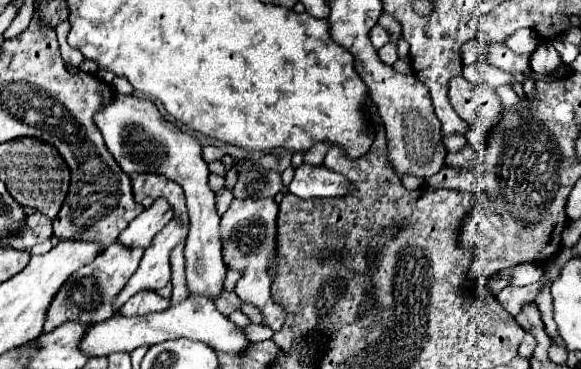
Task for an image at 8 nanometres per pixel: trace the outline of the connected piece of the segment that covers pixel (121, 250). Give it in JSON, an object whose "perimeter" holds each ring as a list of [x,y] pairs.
{"perimeter":[[[113,242],[109,248],[105,248],[91,264],[79,268],[71,278],[63,284],[59,294],[55,296],[51,310],[47,312],[47,322],[45,322],[45,332],[51,332],[53,328],[61,326],[67,320],[77,320],[77,322],[103,322],[111,318],[113,312],[113,300],[123,290],[127,280],[133,276],[133,272],[139,266],[139,258],[143,256],[143,248],[129,248],[123,246],[121,242]]]}

